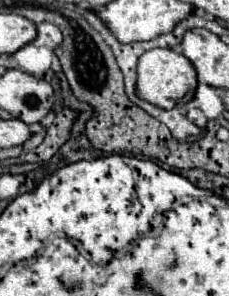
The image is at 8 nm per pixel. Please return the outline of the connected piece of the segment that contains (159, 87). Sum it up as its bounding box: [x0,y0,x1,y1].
[136,49,196,109]

